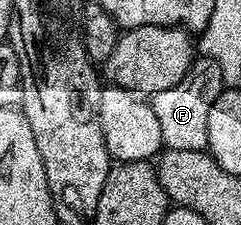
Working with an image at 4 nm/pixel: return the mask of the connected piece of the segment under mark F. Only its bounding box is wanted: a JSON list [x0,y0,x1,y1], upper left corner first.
[151,55,225,150]

